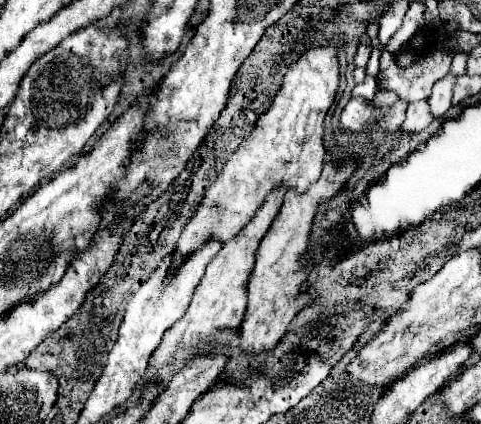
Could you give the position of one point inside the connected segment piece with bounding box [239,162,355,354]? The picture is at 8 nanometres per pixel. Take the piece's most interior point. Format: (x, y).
(274, 297)

